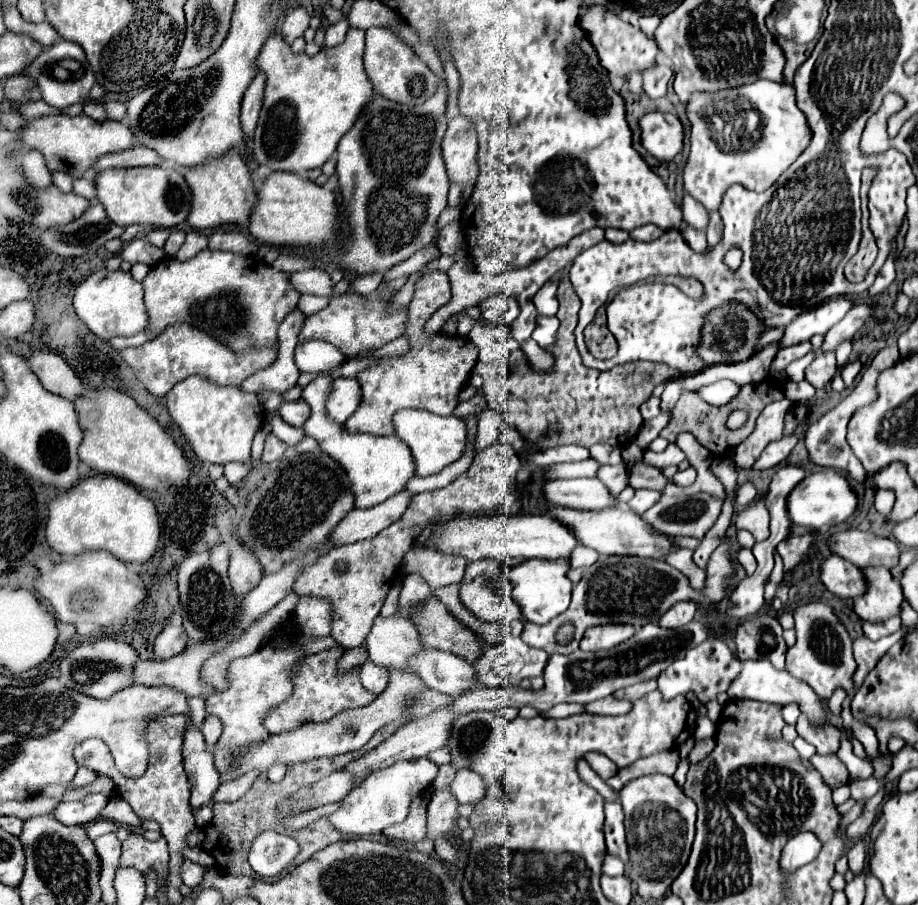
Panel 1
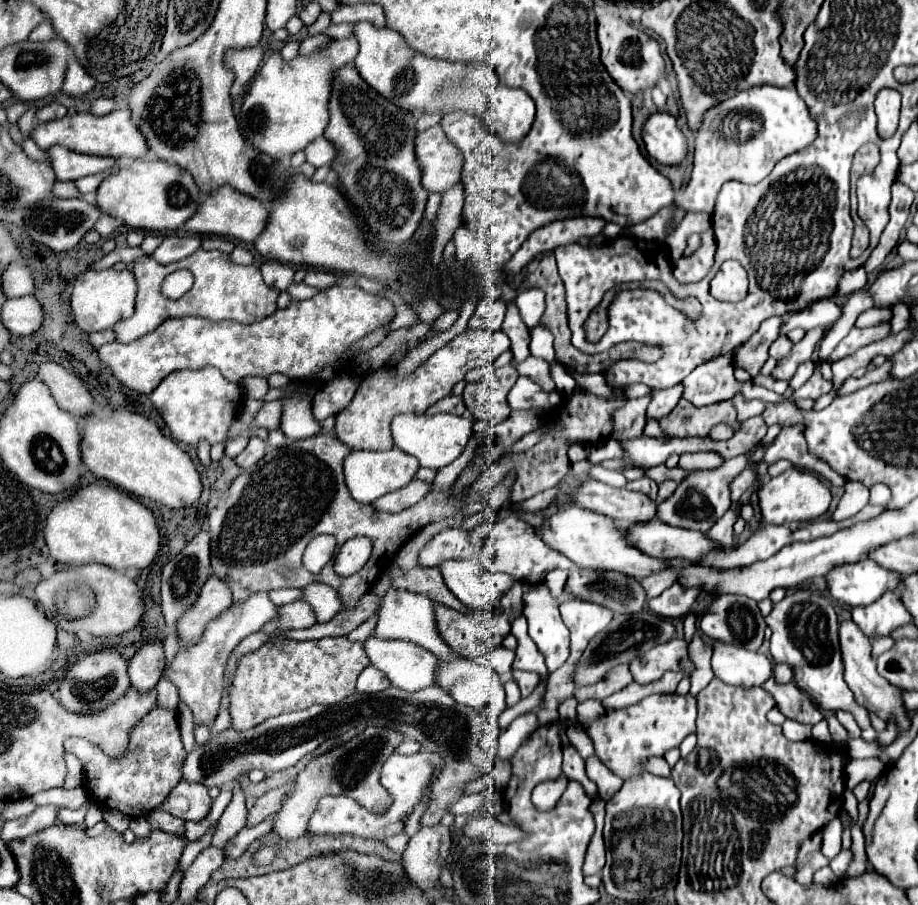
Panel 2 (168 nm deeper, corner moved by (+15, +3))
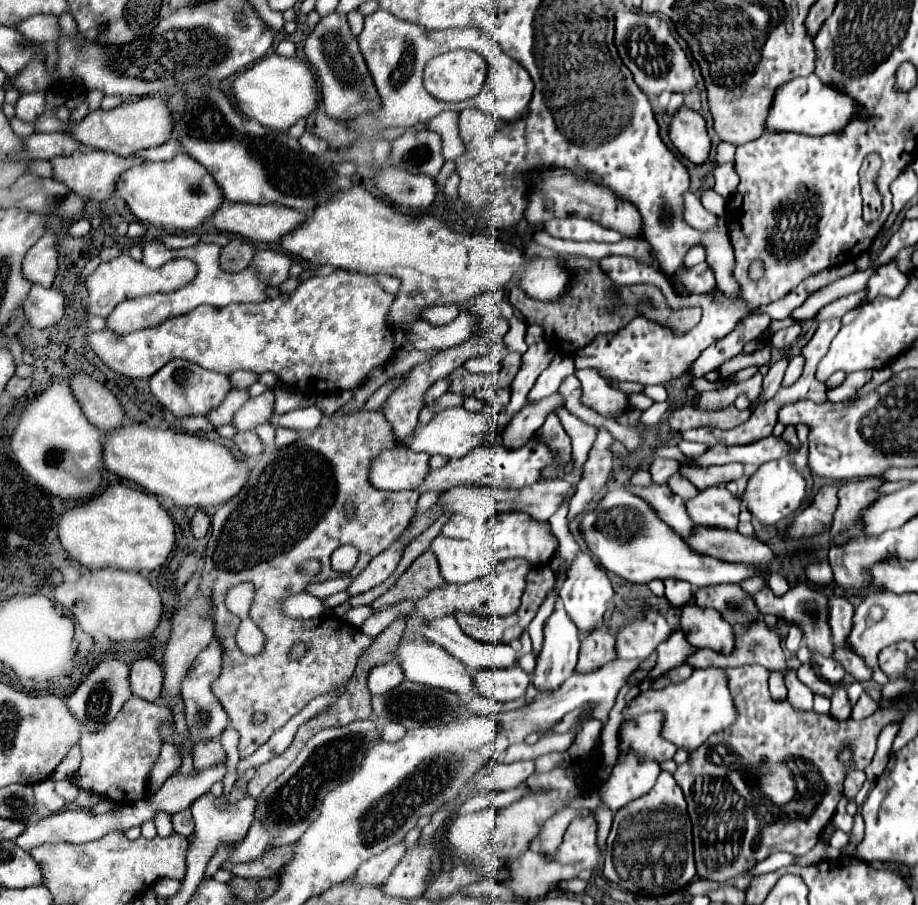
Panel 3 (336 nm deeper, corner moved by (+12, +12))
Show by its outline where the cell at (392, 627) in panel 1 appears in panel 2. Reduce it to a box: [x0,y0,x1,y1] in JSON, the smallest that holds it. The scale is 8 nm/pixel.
[365,635,437,691]

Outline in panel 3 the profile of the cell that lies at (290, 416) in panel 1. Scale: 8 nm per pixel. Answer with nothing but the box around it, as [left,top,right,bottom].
[234,390,274,432]

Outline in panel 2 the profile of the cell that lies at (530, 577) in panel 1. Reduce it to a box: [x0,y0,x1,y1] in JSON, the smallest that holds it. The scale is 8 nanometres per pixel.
[523,585,569,673]

